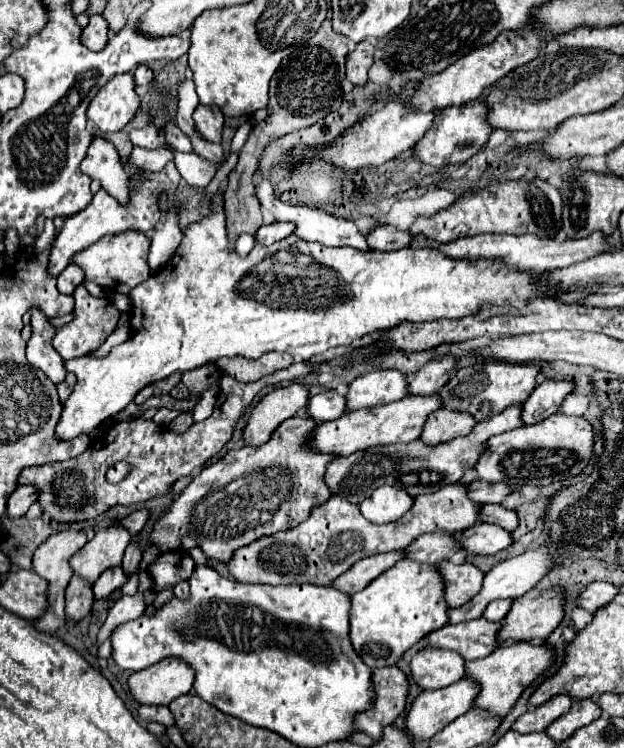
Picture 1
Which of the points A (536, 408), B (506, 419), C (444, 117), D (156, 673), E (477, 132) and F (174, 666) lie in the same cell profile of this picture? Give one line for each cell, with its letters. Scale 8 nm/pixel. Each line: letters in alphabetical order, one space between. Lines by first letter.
A
B
C E
D F

